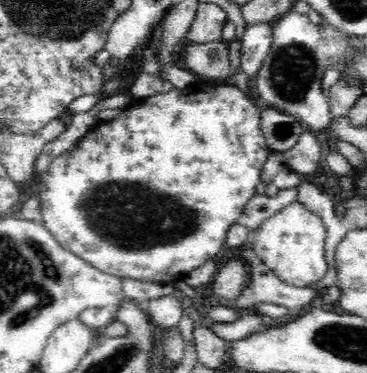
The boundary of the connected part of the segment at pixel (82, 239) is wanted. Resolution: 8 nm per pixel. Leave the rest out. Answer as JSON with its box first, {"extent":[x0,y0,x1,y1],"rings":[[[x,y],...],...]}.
{"extent":[41,83,272,284],"rings":[[[206,83],[187,88],[173,87],[169,92],[136,100],[114,119],[98,121],[79,144],[55,158],[48,172],[41,173],[41,222],[59,245],[79,255],[79,258],[105,274],[112,274],[120,279],[132,278],[165,284],[174,284],[177,280],[182,280],[187,272],[203,266],[209,260],[212,261],[213,257],[221,252],[231,226],[237,223],[245,206],[257,195],[257,186],[262,182],[263,166],[267,162],[268,154],[272,152],[267,145],[267,136],[261,128],[261,110],[249,94],[245,94],[236,85],[228,84]]]}

